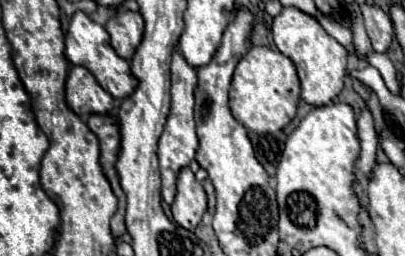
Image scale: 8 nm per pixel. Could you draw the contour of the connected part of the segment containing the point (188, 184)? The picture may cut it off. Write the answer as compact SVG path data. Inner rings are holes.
M186 167L178 173L178 193L172 203L172 215L178 225L188 231L194 231L206 211L206 191L202 183L196 181L194 173Z

